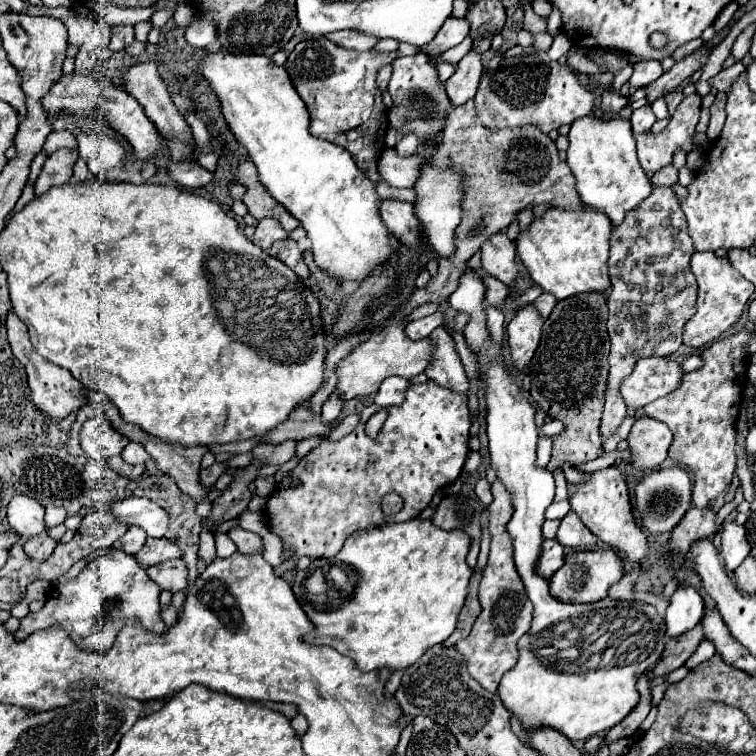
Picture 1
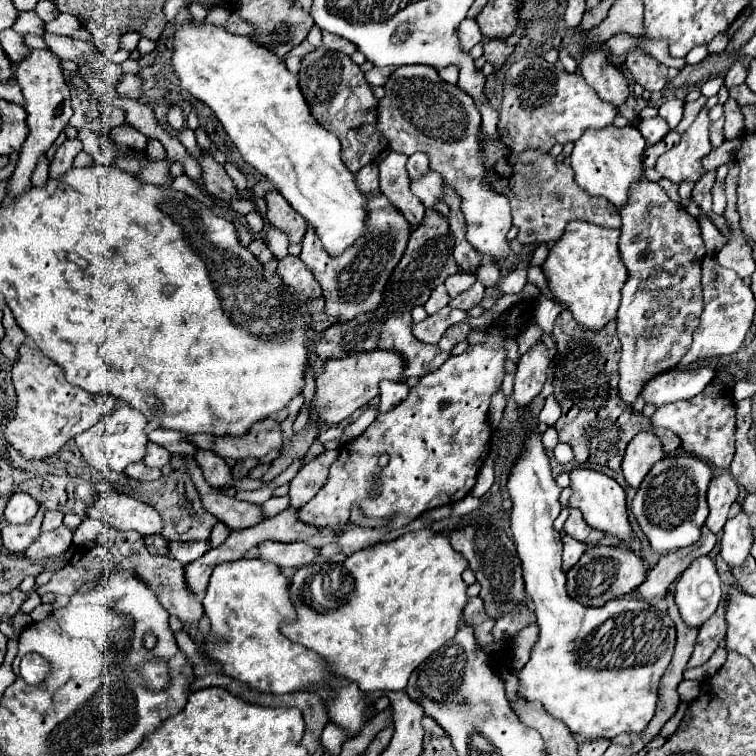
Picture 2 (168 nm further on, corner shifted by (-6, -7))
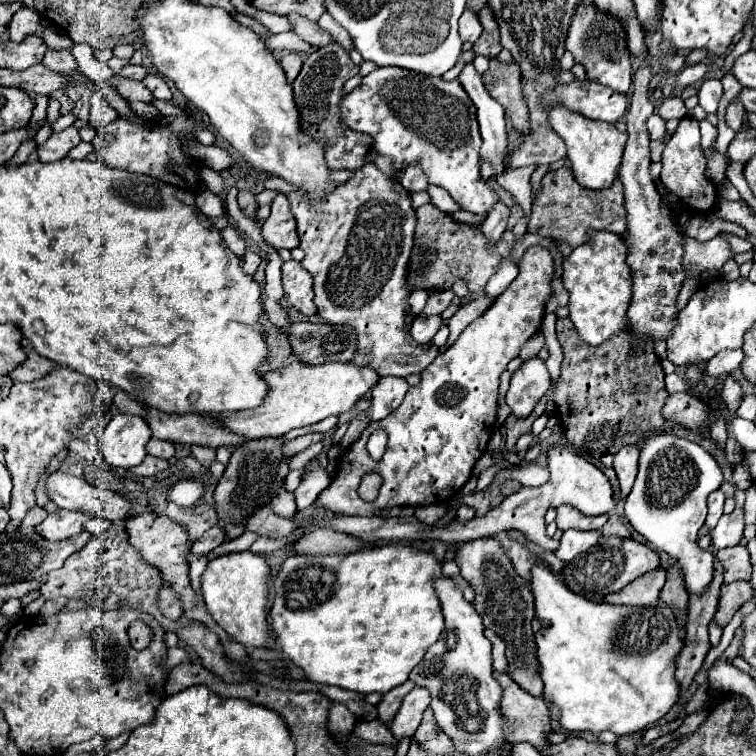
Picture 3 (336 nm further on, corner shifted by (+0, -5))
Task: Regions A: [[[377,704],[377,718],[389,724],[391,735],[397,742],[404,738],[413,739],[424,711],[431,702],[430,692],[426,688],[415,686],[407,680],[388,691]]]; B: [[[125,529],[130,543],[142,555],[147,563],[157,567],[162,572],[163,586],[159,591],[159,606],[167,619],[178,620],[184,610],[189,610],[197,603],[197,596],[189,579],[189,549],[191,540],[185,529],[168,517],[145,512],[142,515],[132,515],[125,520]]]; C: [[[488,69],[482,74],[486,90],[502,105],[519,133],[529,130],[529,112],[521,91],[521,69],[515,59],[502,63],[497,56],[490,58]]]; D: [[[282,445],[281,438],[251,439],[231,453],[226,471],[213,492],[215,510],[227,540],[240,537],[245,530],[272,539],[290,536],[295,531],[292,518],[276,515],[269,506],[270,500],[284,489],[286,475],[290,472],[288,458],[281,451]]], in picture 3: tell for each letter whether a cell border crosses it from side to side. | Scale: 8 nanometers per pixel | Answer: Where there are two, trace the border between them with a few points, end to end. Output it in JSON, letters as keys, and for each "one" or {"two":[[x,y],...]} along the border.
{"A":{"two":[[414,685],[401,700],[389,723]]},"B":{"two":[[163,584],[168,583],[177,592],[183,610]]},"C":"one","D":{"two":[[268,506],[259,506],[244,521],[245,529]]}}

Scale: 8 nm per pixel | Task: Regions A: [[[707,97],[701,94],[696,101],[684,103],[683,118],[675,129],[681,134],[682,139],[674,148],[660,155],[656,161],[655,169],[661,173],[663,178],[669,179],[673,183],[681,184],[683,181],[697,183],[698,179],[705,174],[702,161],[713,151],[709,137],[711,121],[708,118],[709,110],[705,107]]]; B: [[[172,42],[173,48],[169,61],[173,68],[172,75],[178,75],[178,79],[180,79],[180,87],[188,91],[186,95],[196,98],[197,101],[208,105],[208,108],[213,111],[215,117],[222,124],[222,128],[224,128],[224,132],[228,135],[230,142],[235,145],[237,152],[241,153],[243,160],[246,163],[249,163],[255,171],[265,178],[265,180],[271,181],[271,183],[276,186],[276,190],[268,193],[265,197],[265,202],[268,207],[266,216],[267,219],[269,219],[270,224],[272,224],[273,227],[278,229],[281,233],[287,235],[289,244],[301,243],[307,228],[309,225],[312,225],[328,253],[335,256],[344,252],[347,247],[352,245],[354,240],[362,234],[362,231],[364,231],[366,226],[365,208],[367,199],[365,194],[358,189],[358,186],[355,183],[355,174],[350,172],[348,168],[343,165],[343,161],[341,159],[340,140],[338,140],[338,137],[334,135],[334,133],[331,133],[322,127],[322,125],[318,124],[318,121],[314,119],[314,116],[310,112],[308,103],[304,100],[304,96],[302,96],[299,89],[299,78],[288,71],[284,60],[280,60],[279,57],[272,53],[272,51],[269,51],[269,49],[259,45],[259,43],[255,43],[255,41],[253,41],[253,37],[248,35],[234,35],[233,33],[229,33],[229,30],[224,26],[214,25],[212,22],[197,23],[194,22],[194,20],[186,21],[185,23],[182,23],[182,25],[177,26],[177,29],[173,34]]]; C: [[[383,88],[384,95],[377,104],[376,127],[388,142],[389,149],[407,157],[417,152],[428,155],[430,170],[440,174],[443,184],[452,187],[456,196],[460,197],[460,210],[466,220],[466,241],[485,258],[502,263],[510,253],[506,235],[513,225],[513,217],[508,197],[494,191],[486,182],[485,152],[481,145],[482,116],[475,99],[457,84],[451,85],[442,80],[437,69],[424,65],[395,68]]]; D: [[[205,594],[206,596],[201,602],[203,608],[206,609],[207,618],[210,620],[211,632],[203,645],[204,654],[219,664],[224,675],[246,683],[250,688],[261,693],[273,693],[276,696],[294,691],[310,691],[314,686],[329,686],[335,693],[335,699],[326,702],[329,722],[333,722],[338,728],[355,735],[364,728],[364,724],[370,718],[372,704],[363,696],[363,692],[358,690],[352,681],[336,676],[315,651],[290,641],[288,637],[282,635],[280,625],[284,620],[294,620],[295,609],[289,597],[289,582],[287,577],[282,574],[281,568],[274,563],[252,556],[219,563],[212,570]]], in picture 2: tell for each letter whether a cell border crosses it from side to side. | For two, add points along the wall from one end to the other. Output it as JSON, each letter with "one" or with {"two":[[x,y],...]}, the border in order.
{"A":{"two":[[704,106],[693,121],[681,135]]},"B":{"two":[[276,191],[292,207],[309,224]]},"C":"one","D":"one"}

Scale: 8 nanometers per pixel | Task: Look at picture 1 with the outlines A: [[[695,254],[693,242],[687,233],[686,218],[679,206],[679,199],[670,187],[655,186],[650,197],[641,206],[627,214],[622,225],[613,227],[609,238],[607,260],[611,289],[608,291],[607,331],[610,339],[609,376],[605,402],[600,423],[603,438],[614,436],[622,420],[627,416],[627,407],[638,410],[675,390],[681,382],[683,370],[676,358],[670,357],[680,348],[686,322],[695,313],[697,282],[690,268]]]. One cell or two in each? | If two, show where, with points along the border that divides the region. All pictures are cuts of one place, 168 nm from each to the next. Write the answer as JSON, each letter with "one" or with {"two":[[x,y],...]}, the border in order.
{"A":{"two":[[669,357],[641,356],[634,363],[630,372],[618,383],[615,391],[627,406]]}}

